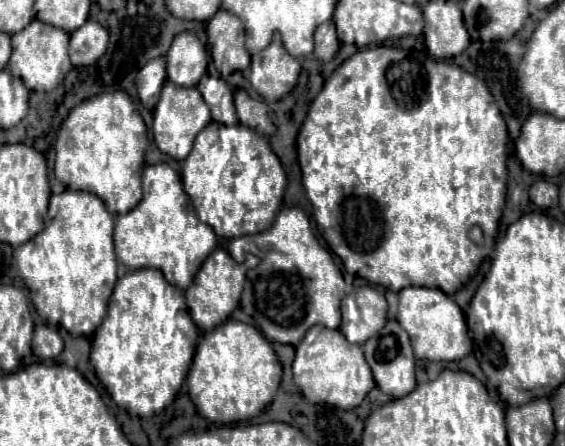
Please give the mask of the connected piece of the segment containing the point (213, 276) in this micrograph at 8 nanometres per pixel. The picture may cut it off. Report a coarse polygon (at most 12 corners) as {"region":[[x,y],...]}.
{"region":[[214,250],[186,288],[196,326],[238,308],[246,266]]}

